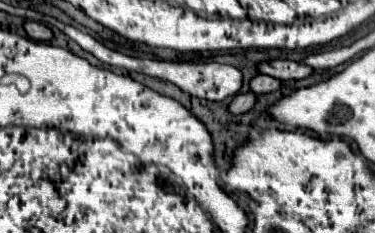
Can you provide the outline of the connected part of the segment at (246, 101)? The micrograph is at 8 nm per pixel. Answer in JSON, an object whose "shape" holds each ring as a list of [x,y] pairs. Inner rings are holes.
{"shape":[[[245,92],[245,94],[237,94],[233,98],[233,102],[229,104],[229,110],[233,114],[243,114],[243,112],[249,112],[257,102],[257,94],[255,92]]]}

